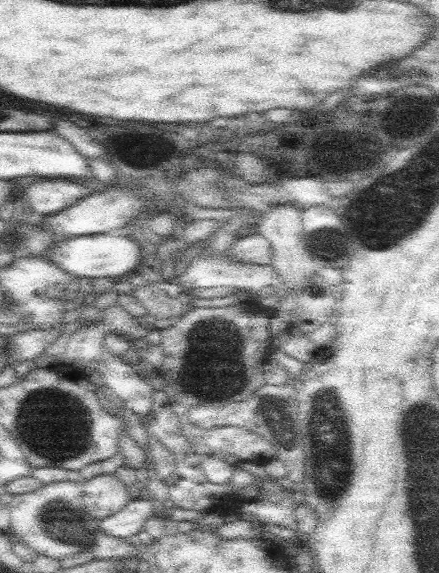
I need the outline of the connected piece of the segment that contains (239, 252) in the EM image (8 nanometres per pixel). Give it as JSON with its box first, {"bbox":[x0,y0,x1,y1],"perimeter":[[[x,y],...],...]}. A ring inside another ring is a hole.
{"bbox":[227,234,273,265],"perimeter":[[[249,234],[241,237],[227,253],[231,262],[269,265],[273,261],[273,248],[263,234]]]}

